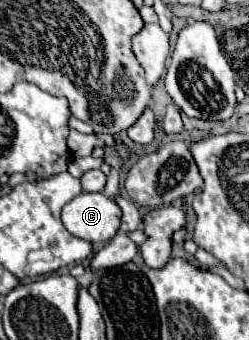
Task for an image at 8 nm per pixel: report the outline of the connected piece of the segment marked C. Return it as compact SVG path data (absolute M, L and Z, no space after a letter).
M80 193L62 209L64 227L86 241L110 241L120 227L120 207L104 193Z

